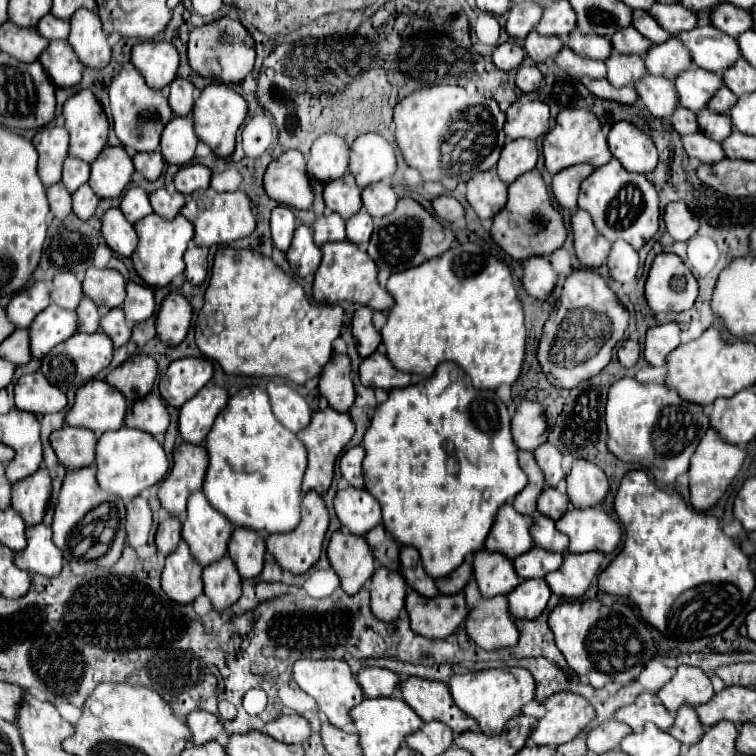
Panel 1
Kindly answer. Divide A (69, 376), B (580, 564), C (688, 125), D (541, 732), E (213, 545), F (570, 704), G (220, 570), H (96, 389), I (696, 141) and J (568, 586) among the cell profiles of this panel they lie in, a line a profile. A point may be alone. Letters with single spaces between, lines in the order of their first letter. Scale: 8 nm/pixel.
A
B J
C
D F
E
G
H
I

